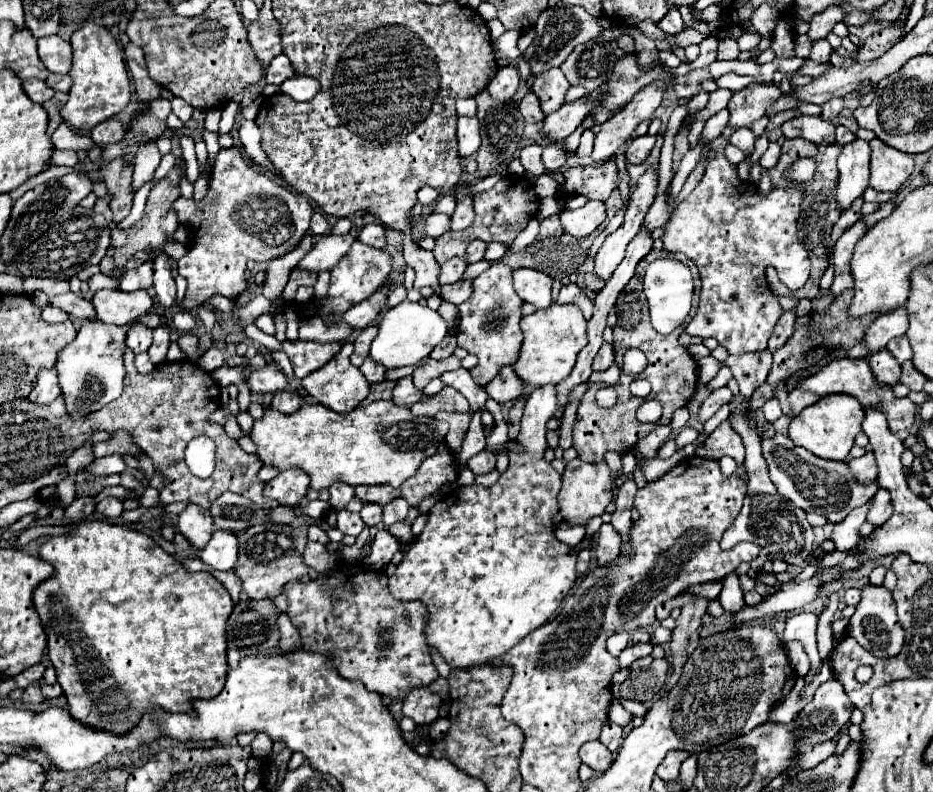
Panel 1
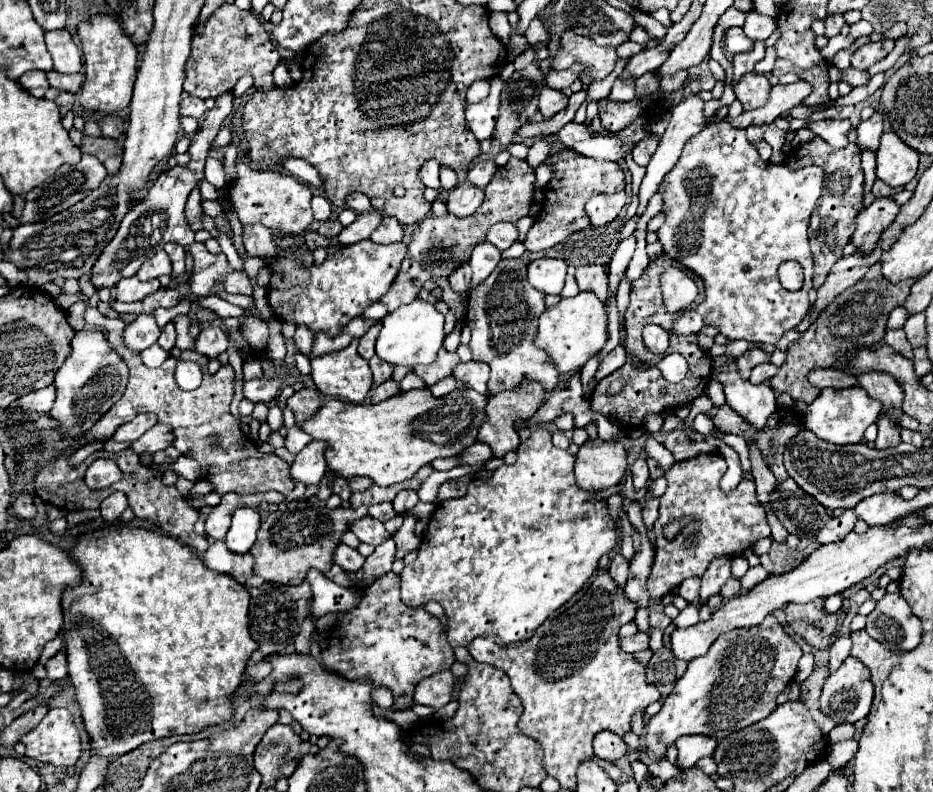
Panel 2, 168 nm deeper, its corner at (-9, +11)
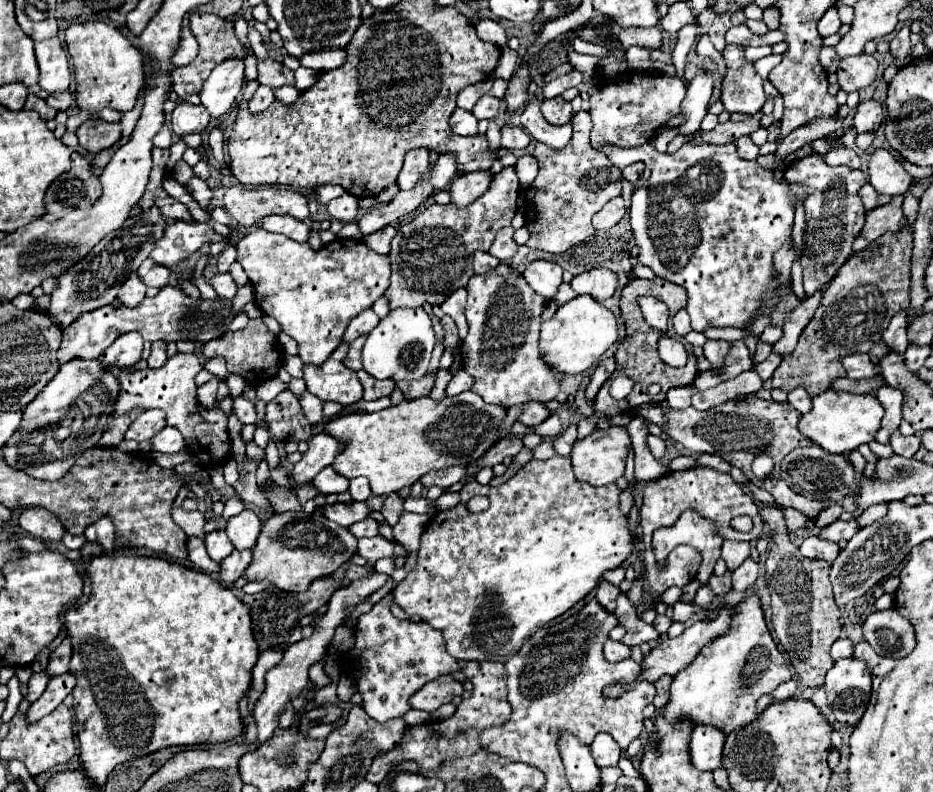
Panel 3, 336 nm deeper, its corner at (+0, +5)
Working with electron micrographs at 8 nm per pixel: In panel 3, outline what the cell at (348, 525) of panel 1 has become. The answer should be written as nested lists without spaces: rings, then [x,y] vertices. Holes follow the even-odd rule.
[[[373,536],[373,538],[359,538],[357,542],[357,554],[361,554],[369,564],[375,564],[375,560],[383,556],[393,556],[395,544],[385,540],[383,536]]]

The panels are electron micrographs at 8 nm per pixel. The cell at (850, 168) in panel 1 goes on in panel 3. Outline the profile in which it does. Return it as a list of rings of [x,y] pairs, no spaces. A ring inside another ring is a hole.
[[[865,100],[859,104],[855,114],[855,130],[857,132],[877,132],[883,124],[883,106],[875,100]]]

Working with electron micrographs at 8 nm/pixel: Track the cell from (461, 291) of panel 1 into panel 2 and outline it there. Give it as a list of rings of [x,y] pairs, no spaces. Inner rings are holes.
[[[482,242],[472,250],[470,266],[472,266],[472,288],[478,286],[482,280],[490,276],[490,272],[500,262],[500,250],[494,248],[490,242]]]

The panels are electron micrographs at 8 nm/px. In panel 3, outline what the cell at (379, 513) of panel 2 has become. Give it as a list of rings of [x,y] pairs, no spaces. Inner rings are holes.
[[[367,518],[367,520],[361,520],[357,524],[353,524],[349,528],[353,532],[355,538],[363,538],[363,536],[377,536],[379,534],[379,522],[375,518]]]

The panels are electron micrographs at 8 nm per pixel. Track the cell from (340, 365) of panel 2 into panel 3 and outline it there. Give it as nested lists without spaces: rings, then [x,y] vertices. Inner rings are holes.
[[[341,344],[323,364],[305,364],[307,390],[319,396],[323,402],[339,402],[341,406],[353,406],[363,396],[363,386],[355,370],[343,364],[347,354],[347,344]]]

